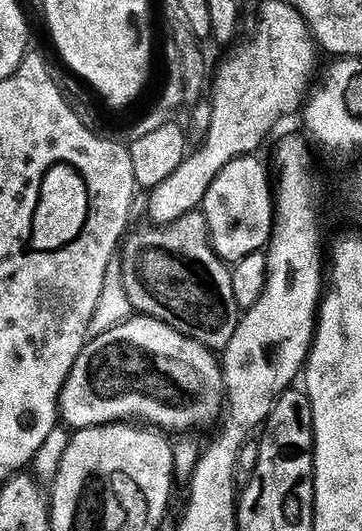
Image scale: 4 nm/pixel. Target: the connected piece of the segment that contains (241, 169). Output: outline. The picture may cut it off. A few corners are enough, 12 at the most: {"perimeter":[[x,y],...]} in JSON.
{"perimeter":[[232,160],[200,207],[227,264],[267,249],[272,174]]}

